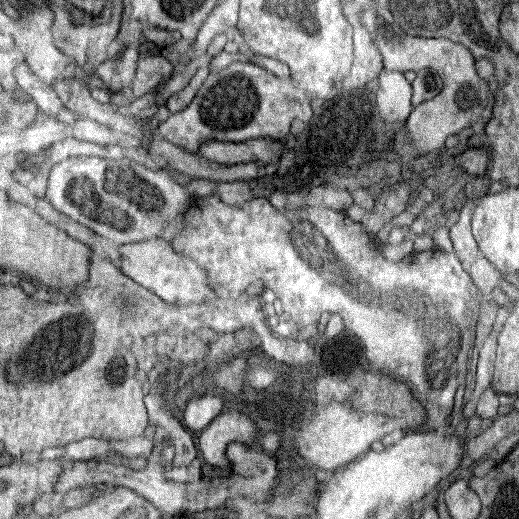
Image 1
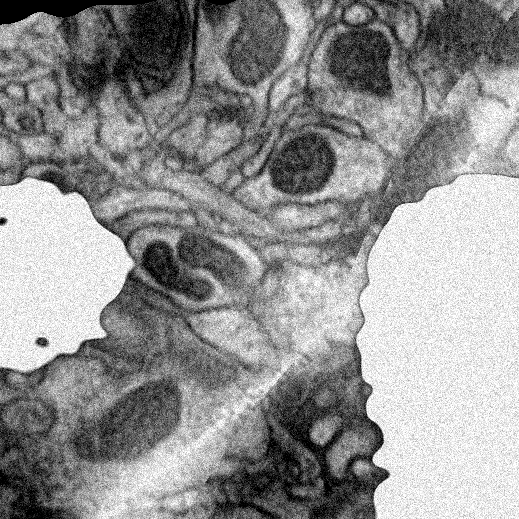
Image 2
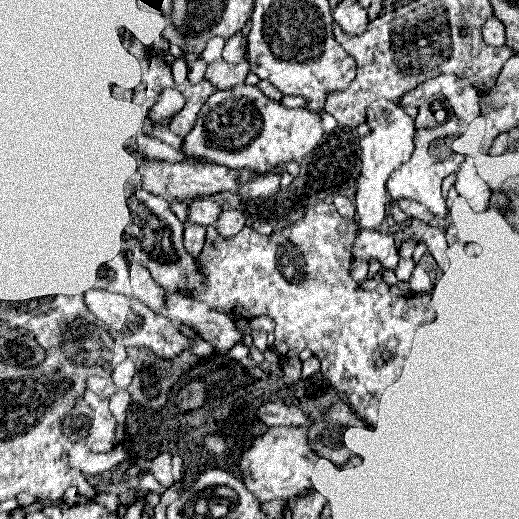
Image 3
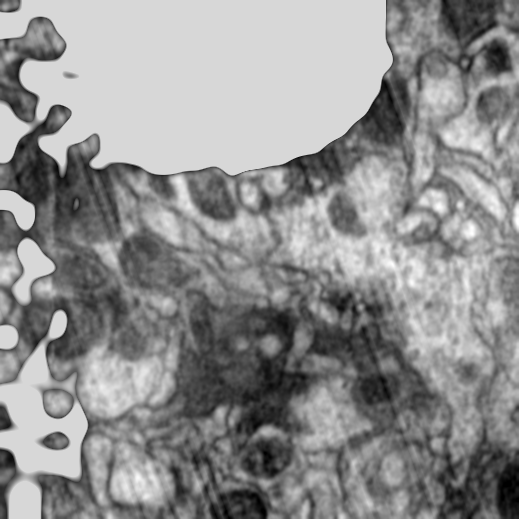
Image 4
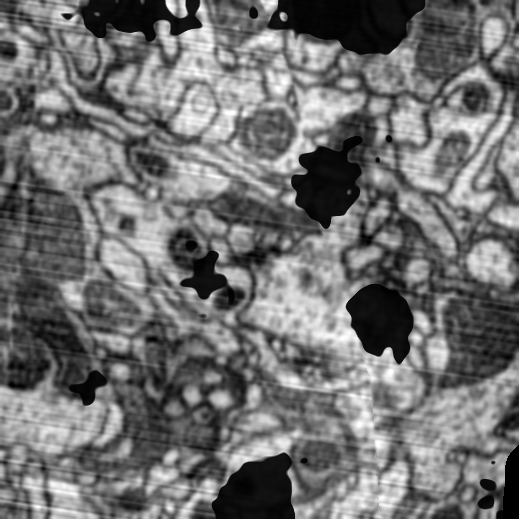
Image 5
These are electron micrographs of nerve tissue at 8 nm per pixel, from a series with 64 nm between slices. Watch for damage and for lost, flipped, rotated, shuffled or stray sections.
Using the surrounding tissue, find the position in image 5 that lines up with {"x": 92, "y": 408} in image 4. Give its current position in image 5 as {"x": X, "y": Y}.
{"x": 39, "y": 444}

